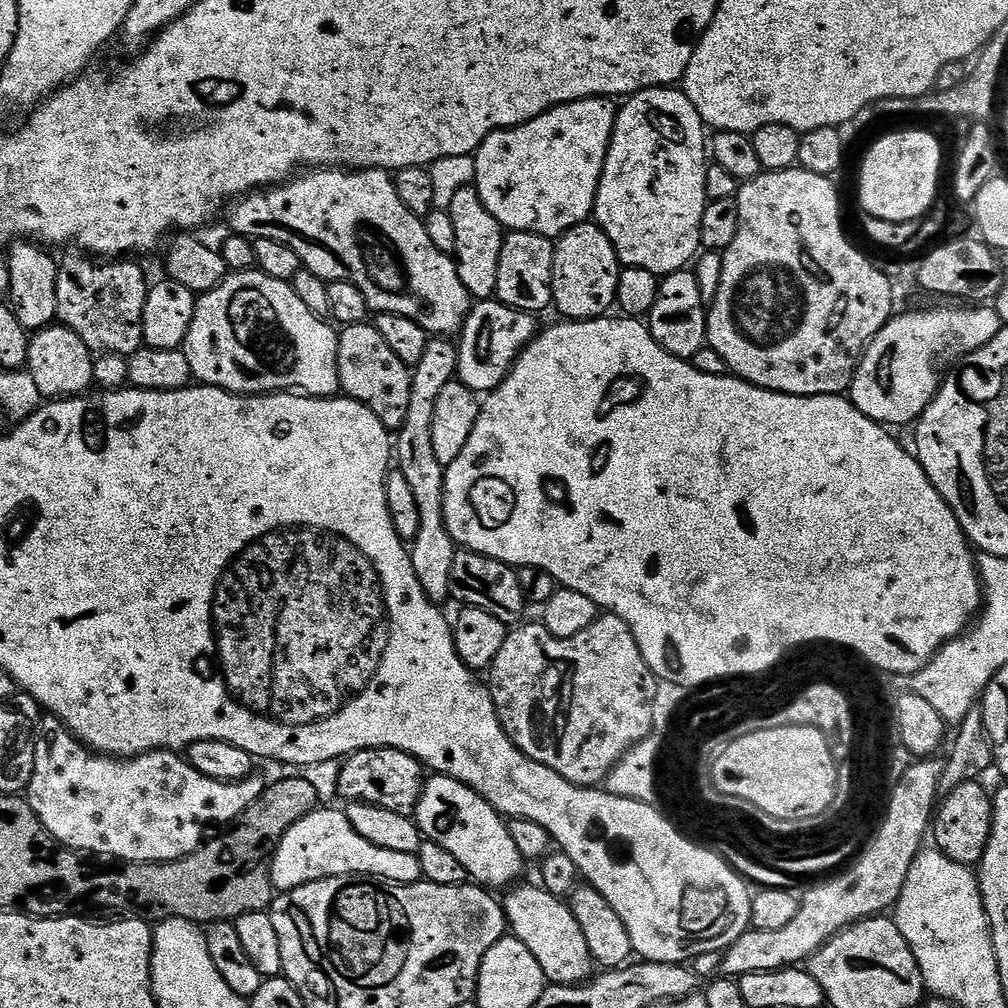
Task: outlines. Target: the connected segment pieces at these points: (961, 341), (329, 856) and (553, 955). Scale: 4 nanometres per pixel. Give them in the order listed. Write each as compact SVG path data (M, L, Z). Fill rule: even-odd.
M955 306L947 308L925 308L911 310L893 315L885 328L868 344L868 349L856 367L856 377L852 380L850 399L863 416L870 417L877 424L893 426L892 424L915 425L926 410L926 406L936 396L936 391L942 383L940 359L952 347L959 354L967 354L986 346L1000 333L1001 322L992 306Z
M320 806L316 811L306 814L306 818L294 822L294 826L282 834L282 842L278 842L276 853L272 855L272 886L277 893L289 892L315 880L339 876L377 876L392 884L419 884L422 880L422 866L417 853L402 854L402 850L386 850L386 846L374 846L374 842L366 842L366 838L354 830L347 811L340 809L339 812L336 806Z
M535 883L523 884L513 887L507 893L509 896L503 897L502 900L504 919L511 935L520 940L522 946L526 946L530 954L534 954L534 958L538 958L538 966L542 966L542 974L549 985L585 983L590 976L588 971L594 968L594 961L590 954L590 946L586 946L586 934L582 934L582 926L578 926L578 918L574 918L571 907L561 897L550 894L544 887Z

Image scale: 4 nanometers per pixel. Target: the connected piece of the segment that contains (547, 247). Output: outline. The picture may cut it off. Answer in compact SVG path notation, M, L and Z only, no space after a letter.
M509 231L502 242L502 258L498 258L498 286L495 299L501 304L510 306L514 310L541 314L547 308L553 307L552 303L552 275L554 274L554 254L556 245L549 237L533 232Z

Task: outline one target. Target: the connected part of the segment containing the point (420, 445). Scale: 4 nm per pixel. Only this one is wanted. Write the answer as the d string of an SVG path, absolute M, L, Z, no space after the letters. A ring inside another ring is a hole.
M432 338L426 346L426 354L422 354L422 362L412 369L412 389L410 390L410 411L406 414L406 422L398 429L394 440L394 460L402 478L406 478L410 491L414 493L414 502L418 505L418 534L410 541L410 555L414 574L418 582L422 582L422 590L433 602L447 601L450 596L450 566L454 566L454 558L458 551L456 539L450 534L444 517L444 470L445 465L438 462L434 454L434 405L438 402L438 394L452 380L457 379L458 358L460 349L457 341L452 338Z

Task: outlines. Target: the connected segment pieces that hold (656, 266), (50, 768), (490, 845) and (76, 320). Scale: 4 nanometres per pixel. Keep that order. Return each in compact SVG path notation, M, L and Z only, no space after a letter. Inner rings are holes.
M676 86L644 88L636 95L627 97L623 104L616 113L604 173L596 191L594 220L610 238L624 268L650 270L663 278L672 272L687 269L702 248L702 214L709 201L706 170L710 163L710 148L706 136L704 140L706 125L698 110L694 110L690 98L686 98L684 91Z
M48 714L43 717L42 723L38 729L38 735L36 737L36 757L31 762L34 766L34 774L30 778L30 786L26 790L26 799L28 805L34 810L34 814L38 814L38 818L40 819L40 825L48 831L48 833L53 836L57 840L59 844L64 845L66 848L71 848L81 854L91 854L96 858L111 858L114 860L126 860L130 864L164 864L167 860L180 860L183 856L188 856L190 853L199 848L202 841L205 839L206 833L204 831L207 830L208 824L224 824L220 826L228 826L233 822L239 821L240 815L243 814L245 810L247 810L255 800L264 793L264 789L266 787L266 780L263 775L253 774L251 776L247 776L245 780L235 780L233 784L224 784L220 780L215 780L214 778L206 778L200 773L198 770L194 770L194 766L186 762L185 757L183 755L177 754L172 750L161 750L158 752L147 752L146 754L142 754L141 756L133 756L131 758L117 758L115 756L105 756L98 752L93 752L91 748L88 747L87 744L80 743L79 738L72 735L71 732L68 731L67 728L64 727L64 721L57 720L55 716Z
M429 775L414 813L414 823L427 839L450 850L477 885L492 890L507 889L521 879L526 861L518 846L514 846L514 838L510 838L505 817L470 786L449 776Z
M76 254L59 261L58 267L58 310L56 319L64 327L74 330L82 342L94 354L113 352L119 356L132 356L139 348L145 347L142 334L142 314L146 306L146 298L150 287L149 281L144 281L144 272L135 264L132 258L112 258L101 262L88 254Z

